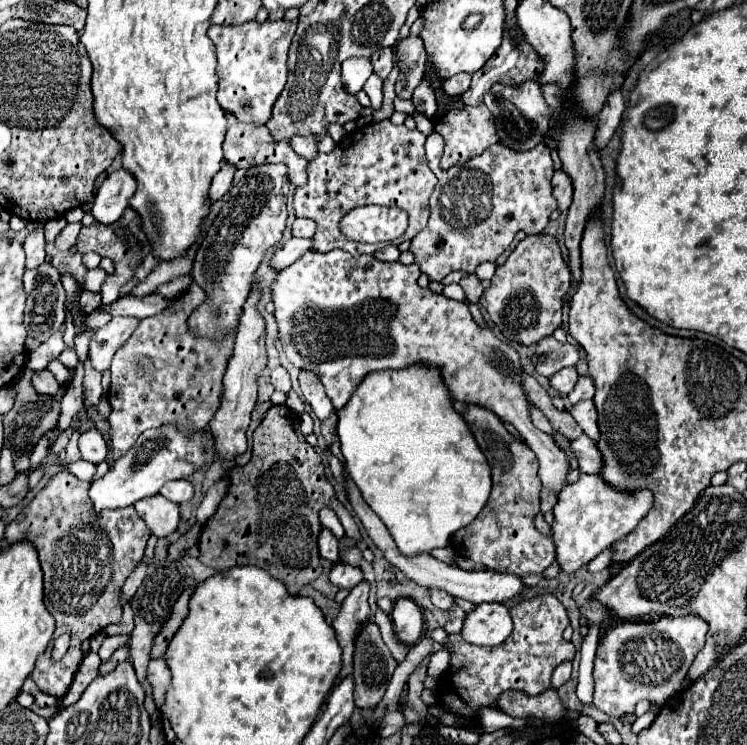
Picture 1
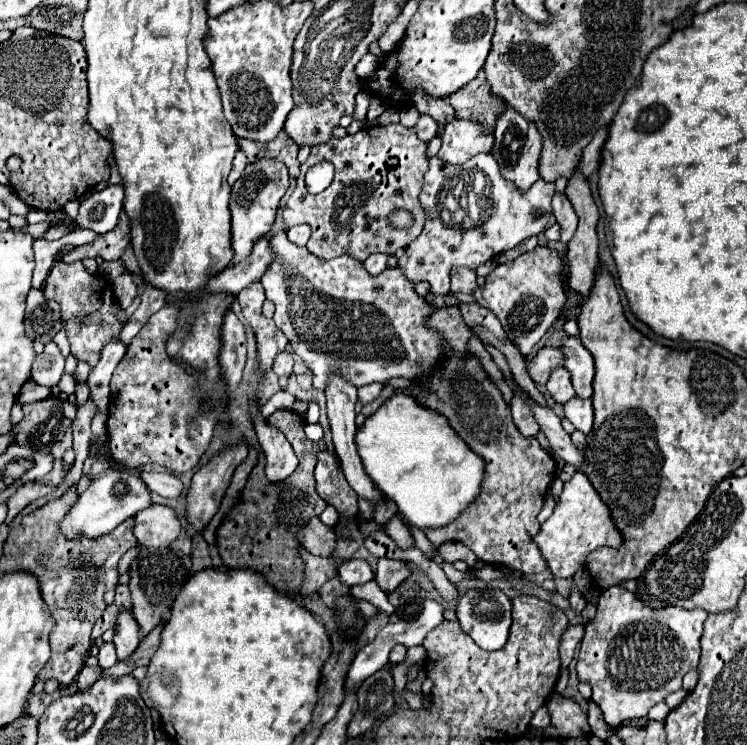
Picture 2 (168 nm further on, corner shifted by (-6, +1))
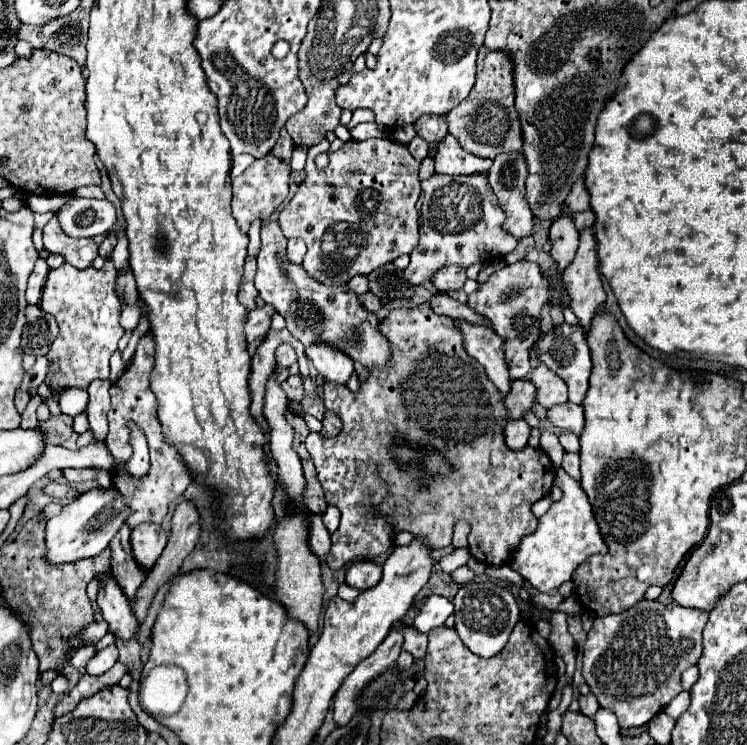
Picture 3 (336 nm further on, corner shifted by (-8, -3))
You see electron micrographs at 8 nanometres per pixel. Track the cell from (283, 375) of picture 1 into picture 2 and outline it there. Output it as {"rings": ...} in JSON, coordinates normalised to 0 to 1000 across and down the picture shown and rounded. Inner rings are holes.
{"rings":[[[375,472],[367,483],[367,499],[372,502],[372,507],[386,507],[391,502],[391,491],[394,491],[394,483],[386,472]]]}

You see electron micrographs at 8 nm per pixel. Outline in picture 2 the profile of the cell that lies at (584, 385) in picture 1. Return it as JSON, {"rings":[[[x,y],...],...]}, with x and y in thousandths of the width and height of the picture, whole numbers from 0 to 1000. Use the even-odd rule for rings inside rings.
{"rings":[[[758,454],[752,462],[758,475],[755,494],[766,502],[768,523],[776,534],[793,534],[793,510],[795,510],[795,483],[793,475],[779,464],[774,454]]]}

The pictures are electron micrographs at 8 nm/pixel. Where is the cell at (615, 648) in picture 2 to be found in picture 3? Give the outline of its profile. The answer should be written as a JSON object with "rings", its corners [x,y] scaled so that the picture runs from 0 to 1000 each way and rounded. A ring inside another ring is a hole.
{"rings":[[[859,805],[830,824],[795,832],[782,864],[779,907],[801,945],[806,940],[825,940],[817,950],[830,977],[851,977],[870,969],[913,929],[910,905],[937,883],[942,838],[942,819],[916,816],[905,808],[884,811],[881,805]]]}

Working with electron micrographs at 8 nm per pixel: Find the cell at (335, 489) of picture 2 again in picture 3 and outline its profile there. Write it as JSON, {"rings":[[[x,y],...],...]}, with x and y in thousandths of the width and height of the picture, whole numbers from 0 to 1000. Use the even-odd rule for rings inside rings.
{"rings":[[[562,408],[557,413],[533,413],[533,416],[522,416],[519,424],[511,427],[509,432],[509,446],[517,451],[517,456],[522,459],[522,483],[517,491],[495,491],[493,494],[493,507],[487,513],[482,513],[482,523],[479,526],[471,526],[466,523],[466,518],[458,518],[458,515],[442,515],[442,513],[434,513],[431,515],[431,537],[434,537],[434,545],[436,550],[444,550],[450,553],[458,566],[461,566],[461,574],[452,585],[447,588],[431,588],[428,583],[415,583],[410,588],[410,604],[415,607],[415,615],[423,626],[423,634],[426,634],[426,644],[431,647],[431,655],[434,655],[434,666],[436,666],[436,674],[450,679],[455,687],[458,687],[458,695],[455,695],[455,709],[444,717],[444,736],[436,746],[436,757],[444,762],[444,765],[455,765],[461,762],[463,757],[474,754],[474,752],[482,752],[482,749],[493,749],[493,752],[501,752],[503,746],[525,738],[525,717],[530,719],[533,714],[552,714],[554,719],[570,719],[570,725],[576,728],[578,736],[594,736],[605,728],[605,703],[608,698],[624,698],[632,709],[629,719],[627,719],[627,738],[632,744],[632,749],[637,749],[640,754],[645,757],[659,757],[659,760],[669,760],[669,757],[677,757],[683,754],[685,744],[691,741],[693,736],[693,725],[712,717],[718,703],[720,703],[720,695],[715,695],[712,690],[712,677],[723,668],[728,668],[736,655],[739,655],[739,647],[742,647],[742,628],[739,628],[739,620],[734,617],[734,612],[723,604],[723,601],[699,601],[696,607],[685,607],[677,596],[675,596],[675,569],[677,569],[677,558],[675,558],[675,542],[672,542],[672,529],[669,523],[653,510],[651,499],[648,499],[648,491],[640,489],[637,483],[632,483],[624,472],[621,472],[621,464],[618,464],[618,451],[616,446],[608,440],[605,430],[600,424],[586,424],[578,419],[578,413],[573,413],[573,408]],[[533,593],[544,593],[544,596],[552,596],[554,601],[568,601],[568,604],[586,604],[597,620],[608,628],[605,634],[600,634],[597,639],[578,639],[573,644],[573,650],[565,652],[565,639],[570,636],[565,623],[562,620],[544,620],[544,628],[541,628],[541,620],[530,617],[530,612],[525,612],[522,601],[525,596],[533,596]]]}

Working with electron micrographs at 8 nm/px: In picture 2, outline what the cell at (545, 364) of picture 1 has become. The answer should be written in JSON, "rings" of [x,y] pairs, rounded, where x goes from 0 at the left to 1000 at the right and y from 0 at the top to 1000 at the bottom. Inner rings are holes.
{"rings":[[[728,464],[718,472],[718,478],[712,481],[712,486],[707,486],[707,499],[710,499],[710,507],[718,513],[718,515],[731,515],[734,513],[734,505],[742,494],[752,491],[758,483],[752,467],[744,467],[744,464]]]}

